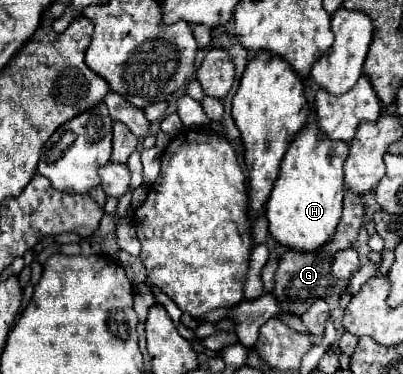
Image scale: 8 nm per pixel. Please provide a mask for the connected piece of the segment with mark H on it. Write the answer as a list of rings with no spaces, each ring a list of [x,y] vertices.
[[[309,123],[303,127],[303,131],[299,131],[281,161],[281,171],[265,211],[269,233],[279,245],[303,253],[315,253],[331,241],[343,211],[343,163],[347,155],[349,145],[323,139],[315,123]]]

